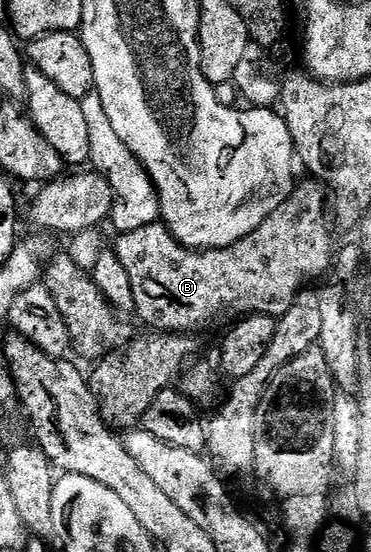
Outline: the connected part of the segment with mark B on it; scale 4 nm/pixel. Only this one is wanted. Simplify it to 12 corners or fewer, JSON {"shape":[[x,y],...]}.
{"shape":[[299,183],[227,248],[161,222],[112,251],[151,329],[282,317],[336,260],[328,192]]}

